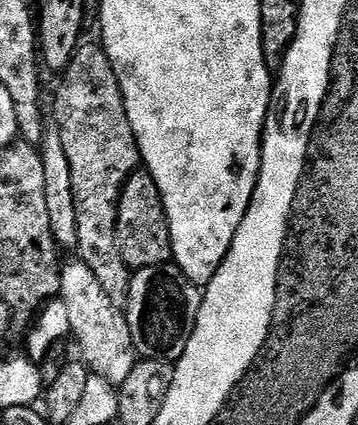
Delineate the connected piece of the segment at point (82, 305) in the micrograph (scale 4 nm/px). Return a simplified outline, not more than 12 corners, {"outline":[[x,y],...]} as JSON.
{"outline":[[78,259],[61,269],[78,356],[120,386],[137,354],[126,312]]}

